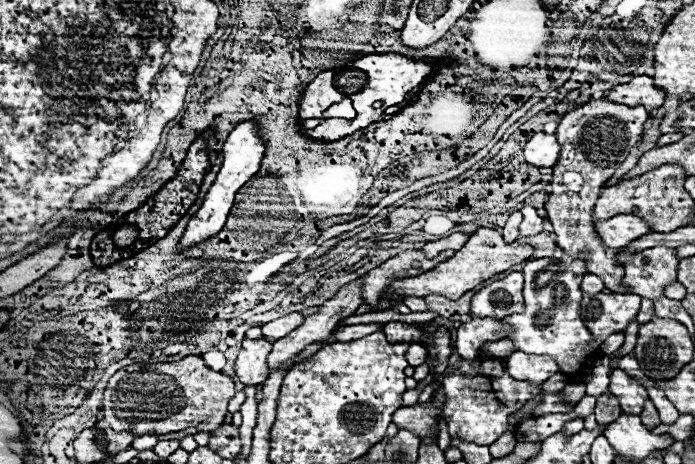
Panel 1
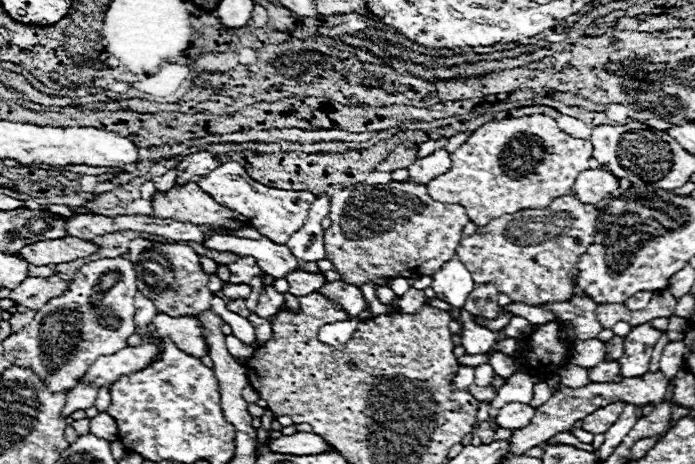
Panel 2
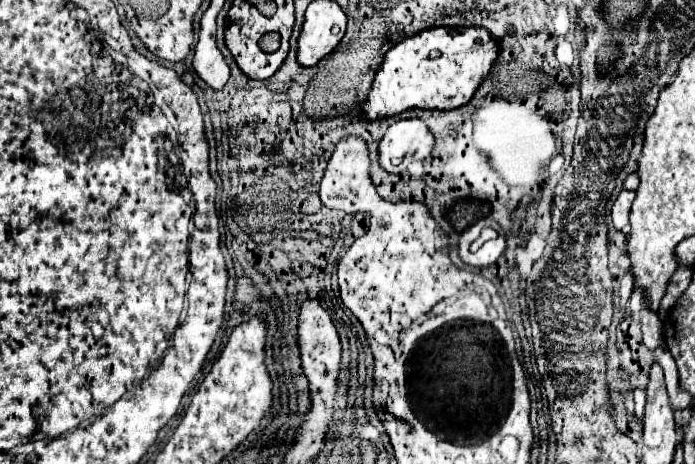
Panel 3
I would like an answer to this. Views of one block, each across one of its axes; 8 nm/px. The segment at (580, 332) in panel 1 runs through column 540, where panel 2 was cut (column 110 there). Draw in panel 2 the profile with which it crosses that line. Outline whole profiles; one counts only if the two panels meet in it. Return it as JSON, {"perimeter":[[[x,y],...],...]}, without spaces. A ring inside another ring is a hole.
{"perimeter":[[[128,256],[88,262],[76,272],[64,294],[42,306],[34,320],[20,332],[12,332],[2,340],[4,356],[14,366],[32,368],[36,376],[46,380],[48,390],[70,390],[98,356],[114,354],[124,348],[128,336],[136,332],[136,292],[136,270]]]}

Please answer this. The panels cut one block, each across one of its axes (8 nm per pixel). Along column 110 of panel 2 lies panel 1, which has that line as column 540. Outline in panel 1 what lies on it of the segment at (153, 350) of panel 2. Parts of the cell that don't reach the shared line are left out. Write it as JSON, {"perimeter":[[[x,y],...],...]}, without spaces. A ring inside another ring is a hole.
{"perimeter":[[[514,352],[508,356],[508,372],[516,380],[528,380],[532,384],[542,384],[558,370],[558,364],[546,354],[526,354]]]}

